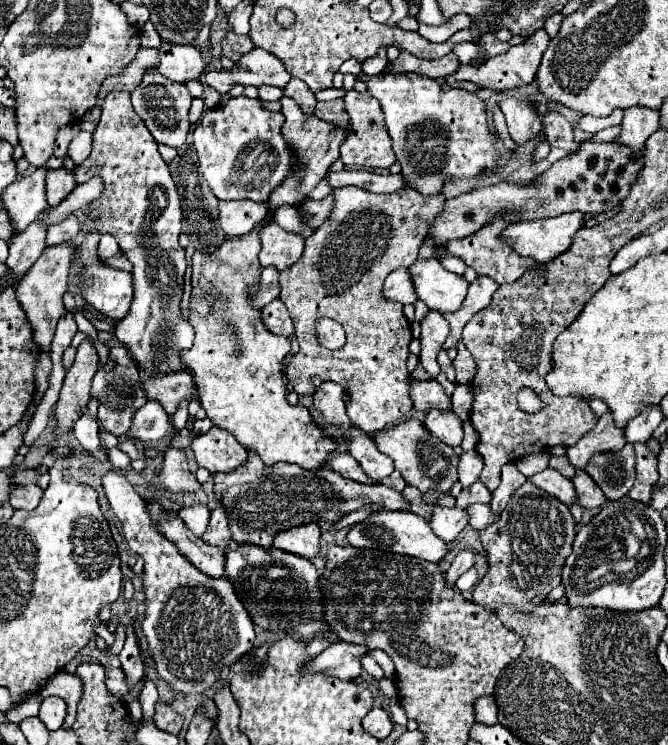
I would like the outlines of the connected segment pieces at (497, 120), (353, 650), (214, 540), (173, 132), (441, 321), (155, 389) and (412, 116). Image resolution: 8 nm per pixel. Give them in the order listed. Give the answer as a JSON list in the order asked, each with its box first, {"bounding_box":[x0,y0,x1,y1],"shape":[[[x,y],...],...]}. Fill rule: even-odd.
[{"bounding_box":[492,107,516,149],"shape":[[[494,107],[492,115],[494,115],[494,127],[496,127],[496,135],[502,139],[504,147],[508,147],[508,149],[514,149],[514,147],[516,147],[516,143],[510,139],[508,131],[506,131],[506,119],[504,119],[504,113],[502,113],[498,107]]]},{"bounding_box":[304,641,368,679],"shape":[[[338,641],[326,647],[320,655],[316,655],[308,665],[304,665],[304,673],[328,673],[328,677],[340,679],[356,679],[362,671],[360,655],[364,655],[368,647],[352,645]]]},{"bounding_box":[202,507,236,547],"shape":[[[218,507],[216,511],[212,511],[210,525],[208,525],[206,533],[202,535],[202,539],[208,545],[216,545],[216,547],[236,547],[236,541],[232,541],[232,537],[230,537],[228,519],[226,519],[222,507]]]},{"bounding_box":[132,69,192,147],"shape":[[[148,69],[142,77],[142,81],[132,91],[132,105],[136,113],[142,117],[146,127],[150,129],[152,137],[158,143],[164,143],[168,147],[180,147],[186,141],[190,121],[188,121],[188,109],[190,109],[192,97],[186,91],[184,85],[176,85],[176,81],[168,81],[168,77],[160,77],[156,69]]]},{"bounding_box":[420,309,448,377],"shape":[[[430,309],[426,313],[426,317],[420,321],[420,327],[422,327],[420,361],[422,361],[424,369],[432,377],[436,377],[440,373],[440,365],[436,363],[436,355],[448,337],[448,321],[444,319],[442,313],[436,313],[436,309]]]},{"bounding_box":[144,371,198,415],"shape":[[[144,371],[144,391],[148,393],[148,399],[160,401],[160,405],[170,415],[174,415],[174,411],[180,407],[182,401],[198,399],[188,371],[176,371],[164,375],[148,375]]]},{"bounding_box":[366,75,500,195],"shape":[[[378,75],[366,79],[368,91],[382,105],[386,115],[386,127],[392,137],[394,153],[402,165],[402,175],[412,189],[422,195],[436,195],[442,191],[448,177],[478,177],[484,169],[500,167],[500,151],[494,149],[494,135],[488,133],[486,127],[486,107],[484,101],[474,93],[464,89],[442,89],[434,79],[426,79],[422,75]]]}]

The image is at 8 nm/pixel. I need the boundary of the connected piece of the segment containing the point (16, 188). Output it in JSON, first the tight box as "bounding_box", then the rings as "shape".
{"bounding_box":[4,167,50,231],"shape":[[[40,167],[24,179],[18,179],[4,193],[4,209],[10,213],[16,231],[24,231],[46,207],[44,177],[50,173],[50,167]]]}

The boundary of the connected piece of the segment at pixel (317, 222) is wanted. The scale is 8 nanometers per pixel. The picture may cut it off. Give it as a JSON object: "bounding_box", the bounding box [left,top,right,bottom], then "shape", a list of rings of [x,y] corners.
{"bounding_box":[302,195,332,229],"shape":[[[328,195],[326,199],[322,199],[322,201],[314,201],[314,199],[308,199],[308,201],[304,201],[304,205],[302,205],[302,211],[304,211],[304,215],[308,217],[308,221],[304,221],[310,229],[316,229],[316,227],[320,227],[322,223],[324,223],[324,219],[330,215],[330,211],[332,211],[332,195]]]}

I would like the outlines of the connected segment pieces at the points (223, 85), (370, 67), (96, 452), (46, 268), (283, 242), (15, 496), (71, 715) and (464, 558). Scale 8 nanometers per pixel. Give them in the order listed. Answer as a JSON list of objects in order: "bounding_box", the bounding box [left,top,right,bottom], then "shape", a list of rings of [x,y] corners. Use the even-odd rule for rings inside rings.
[{"bounding_box":[204,49,290,93],"shape":[[[252,49],[244,53],[232,69],[220,69],[204,75],[204,81],[220,93],[230,91],[234,85],[274,85],[284,87],[290,81],[290,73],[280,59],[264,49]]]},{"bounding_box":[362,47,388,76],"shape":[[[380,47],[378,53],[362,63],[362,72],[369,76],[382,73],[388,65],[386,47]]]},{"bounding_box":[74,401,108,463],"shape":[[[90,401],[90,415],[84,415],[76,421],[74,425],[74,435],[80,441],[80,445],[90,451],[100,463],[108,463],[108,455],[100,449],[100,439],[98,439],[98,427],[96,427],[96,401]]]},{"bounding_box":[16,243,76,351],"shape":[[[60,243],[54,247],[46,247],[44,253],[38,257],[38,261],[32,265],[32,269],[28,269],[28,273],[24,275],[24,279],[16,287],[16,297],[22,305],[22,309],[26,311],[28,321],[32,323],[34,341],[42,347],[42,351],[50,351],[56,323],[66,311],[62,297],[66,293],[68,275],[70,275],[70,267],[74,263],[74,257],[76,257],[76,245],[72,245],[72,243]]]},{"bounding_box":[260,221,304,271],"shape":[[[276,221],[268,223],[262,233],[262,251],[260,251],[260,265],[268,267],[274,265],[276,269],[284,271],[292,267],[304,253],[304,237],[292,231],[284,231]]]},{"bounding_box":[10,485,42,509],"shape":[[[16,485],[12,487],[12,493],[10,493],[10,503],[14,509],[36,509],[36,505],[40,503],[40,497],[42,497],[42,489],[38,485]]]},{"bounding_box":[40,671,80,729],"shape":[[[60,671],[60,673],[56,673],[56,677],[50,677],[48,685],[44,685],[44,689],[40,689],[40,691],[44,697],[58,695],[66,701],[68,717],[66,717],[62,729],[70,729],[76,719],[76,705],[78,705],[78,697],[80,697],[80,679],[76,675]]]},{"bounding_box":[444,549,474,587],"shape":[[[462,549],[462,551],[456,555],[456,559],[452,561],[452,565],[450,565],[450,569],[446,571],[446,575],[444,575],[448,587],[454,587],[454,581],[456,581],[464,571],[468,571],[472,565],[474,565],[474,553],[472,553],[470,549]]]}]

